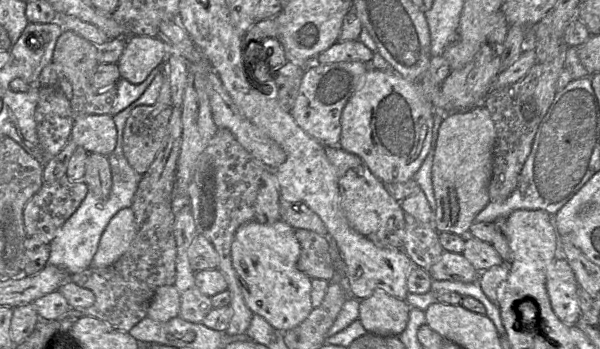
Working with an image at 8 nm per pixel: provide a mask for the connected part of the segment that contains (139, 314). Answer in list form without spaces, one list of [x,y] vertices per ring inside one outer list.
[[[173,107],[164,145],[160,148],[148,170],[142,175],[133,197],[131,209],[135,216],[136,234],[127,252],[114,264],[105,268],[88,267],[70,275],[75,284],[91,290],[95,302],[88,308],[70,308],[61,318],[92,316],[106,321],[115,329],[129,332],[147,316],[147,311],[155,291],[161,286],[174,285],[176,281],[176,240],[173,231],[175,211],[172,205],[172,192],[175,182],[177,160],[182,139],[181,107]]]

